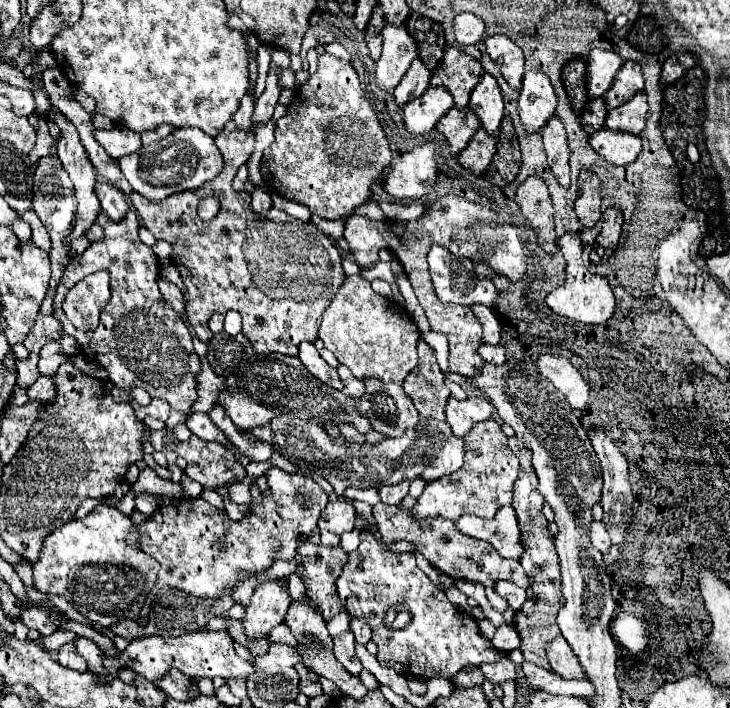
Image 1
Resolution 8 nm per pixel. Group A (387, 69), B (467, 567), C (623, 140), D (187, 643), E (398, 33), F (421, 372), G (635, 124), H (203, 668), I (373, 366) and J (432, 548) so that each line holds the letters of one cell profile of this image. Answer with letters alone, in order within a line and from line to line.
A E
B J
C
D H
F
G
I

